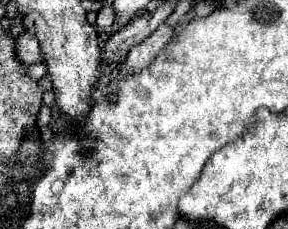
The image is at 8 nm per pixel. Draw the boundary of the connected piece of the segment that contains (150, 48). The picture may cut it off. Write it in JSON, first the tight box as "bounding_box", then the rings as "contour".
{"bounding_box":[125,24,173,72],"contour":[[[161,24],[149,38],[133,46],[125,60],[125,66],[129,68],[129,72],[139,72],[147,68],[155,60],[155,56],[163,50],[163,46],[171,40],[171,36],[173,36],[173,28],[167,24]]]}

